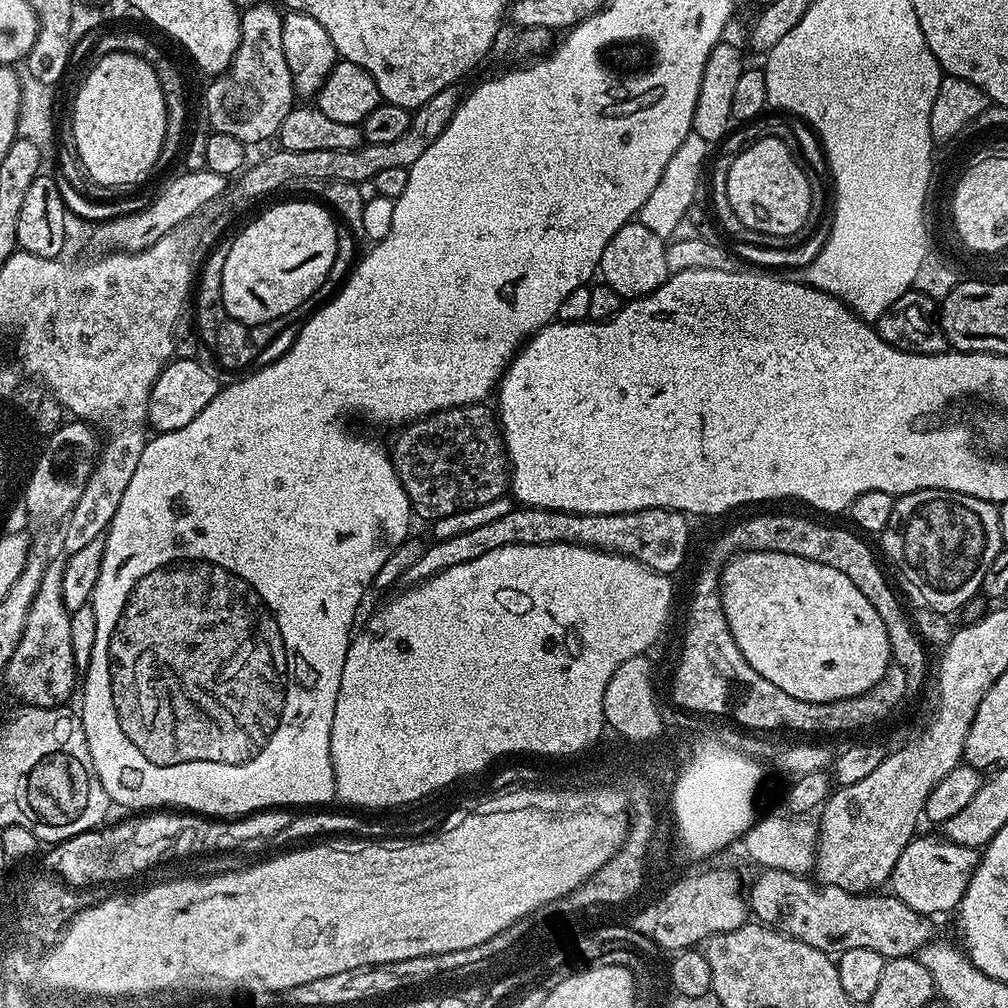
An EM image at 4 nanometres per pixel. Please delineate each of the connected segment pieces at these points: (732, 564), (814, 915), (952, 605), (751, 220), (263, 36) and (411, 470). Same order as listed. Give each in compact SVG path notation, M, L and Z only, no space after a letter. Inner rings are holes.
M741 551L719 573L719 590L730 634L734 634L746 662L793 698L816 703L854 699L879 683L893 662L890 638L878 610L834 566L794 554Z
M769 868L760 872L761 876L752 884L752 893L747 893L746 900L750 905L750 912L759 923L767 924L786 936L793 936L795 940L806 942L806 946L814 946L818 950L829 954L839 954L846 950L869 948L885 958L898 956L912 956L919 953L925 944L933 939L933 922L927 915L915 912L893 894L861 894L848 892L833 884L821 886L811 879L795 872L783 872L777 868Z
M919 488L896 500L894 510L890 514L890 522L886 522L884 531L879 533L878 540L884 547L892 564L916 587L923 603L936 612L953 614L975 592L984 587L984 575L990 570L990 562L1002 550L1000 539L1000 509L990 500L974 498L970 494L958 494L941 488Z
M772 134L754 141L745 152L732 156L730 174L726 178L726 195L730 197L730 206L734 206L734 214L738 214L738 218L742 218L742 222L750 230L758 230L762 234L794 234L794 230L802 230L802 226L809 223L812 184L790 149L792 148L788 142L781 140L779 135Z
M253 3L240 17L240 49L227 74L220 74L208 88L204 96L204 104L208 107L208 120L212 123L213 133L221 132L230 135L247 146L260 144L279 133L286 114L294 106L297 99L296 87L292 81L291 68L286 60L286 50L282 48L282 26L284 18L281 9L272 4Z
M487 403L467 404L461 408L444 408L441 412L434 412L431 416L423 416L420 420L413 420L411 424L403 425L399 429L400 432L396 436L396 441L390 444L390 455L392 465L398 474L398 478L402 482L402 486L408 495L408 501L412 507L413 513L417 517L420 516L425 522L431 522L438 518L446 518L455 512L461 512L465 506L474 504L485 504L486 502L494 502L499 496L505 495L510 488L510 469L508 466L508 451L504 449L504 434L500 430L500 422L495 411L488 409Z

